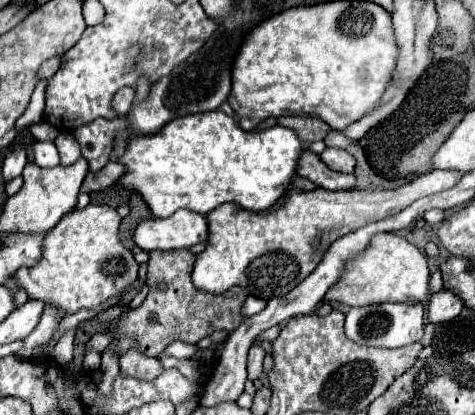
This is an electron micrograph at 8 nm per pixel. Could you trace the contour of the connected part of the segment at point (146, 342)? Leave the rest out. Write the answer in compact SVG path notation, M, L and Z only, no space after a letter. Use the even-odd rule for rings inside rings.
M153 250L149 254L149 294L145 302L131 310L121 322L111 324L111 328L117 326L117 334L113 338L117 354L127 352L127 348L137 342L147 356L157 356L175 340L197 344L201 338L211 336L215 330L233 332L245 320L241 316L241 304L249 292L245 288L231 288L225 294L201 292L191 282L193 264L195 254L191 250ZM161 284L165 284L165 288L161 288Z

